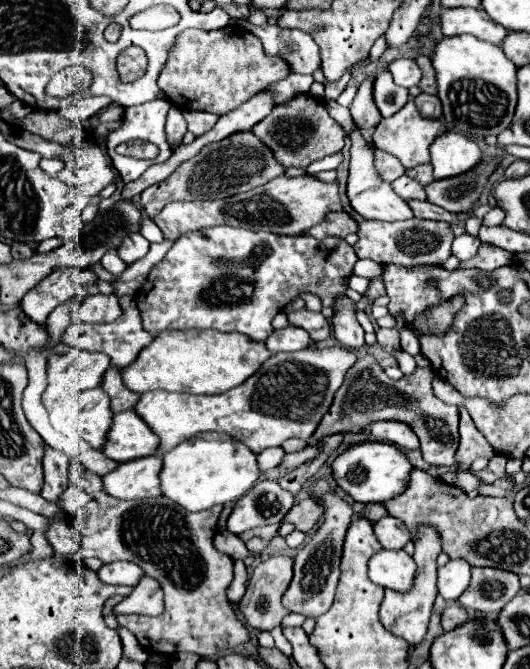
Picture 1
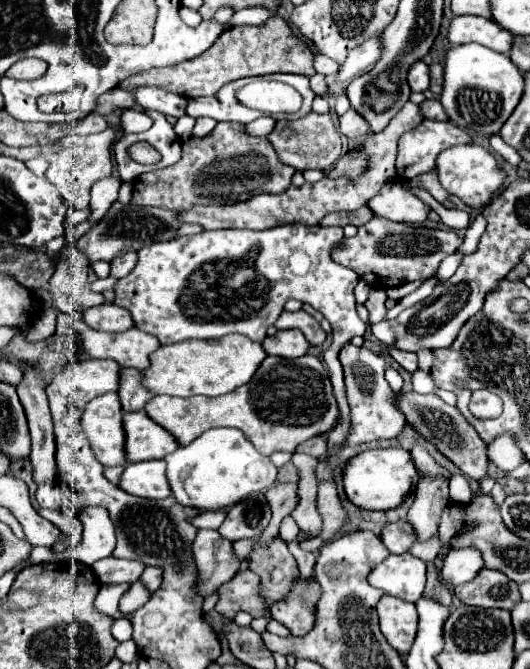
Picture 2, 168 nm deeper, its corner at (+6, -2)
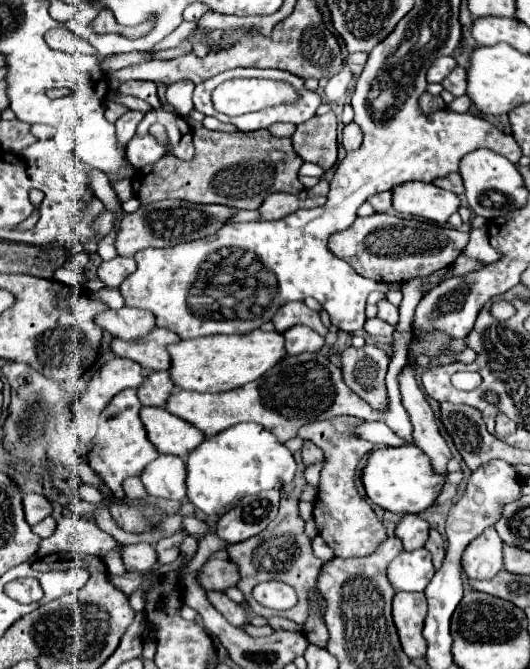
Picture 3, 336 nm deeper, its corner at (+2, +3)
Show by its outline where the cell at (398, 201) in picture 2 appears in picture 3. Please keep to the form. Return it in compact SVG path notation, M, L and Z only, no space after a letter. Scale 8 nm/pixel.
M409 181L407 185L399 185L393 189L393 207L403 215L425 217L437 223L447 223L453 213L459 211L461 201L455 193L427 185L421 181Z

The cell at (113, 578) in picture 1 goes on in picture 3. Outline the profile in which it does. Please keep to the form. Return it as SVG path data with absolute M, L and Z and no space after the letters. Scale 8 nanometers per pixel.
M135 543L135 545L127 545L123 549L123 563L127 567L127 571L137 571L137 573L147 573L151 571L151 567L157 563L157 551L153 545L149 543Z

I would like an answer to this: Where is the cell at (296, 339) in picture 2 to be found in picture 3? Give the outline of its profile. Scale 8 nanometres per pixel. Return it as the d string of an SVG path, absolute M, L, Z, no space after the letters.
M295 325L283 333L285 337L285 349L289 355L299 355L299 353L317 353L325 345L325 337L315 333L309 327Z

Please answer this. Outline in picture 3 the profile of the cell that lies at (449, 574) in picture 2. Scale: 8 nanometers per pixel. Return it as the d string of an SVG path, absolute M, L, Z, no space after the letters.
M495 529L479 535L463 553L463 571L469 579L491 579L503 569L503 541Z

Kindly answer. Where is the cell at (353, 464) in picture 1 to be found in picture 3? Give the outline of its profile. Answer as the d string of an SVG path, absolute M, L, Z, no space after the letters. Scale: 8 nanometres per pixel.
M415 445L401 447L381 447L375 449L369 457L367 467L363 469L363 485L369 499L381 505L391 513L421 513L429 509L439 497L447 477L435 473L429 457Z

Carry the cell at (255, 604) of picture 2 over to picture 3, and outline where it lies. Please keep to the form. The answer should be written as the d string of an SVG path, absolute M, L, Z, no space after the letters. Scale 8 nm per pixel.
M209 559L199 569L199 585L207 591L225 591L231 585L237 585L239 569L231 561Z

